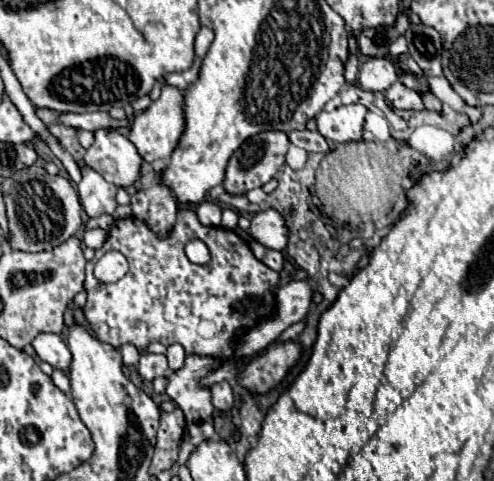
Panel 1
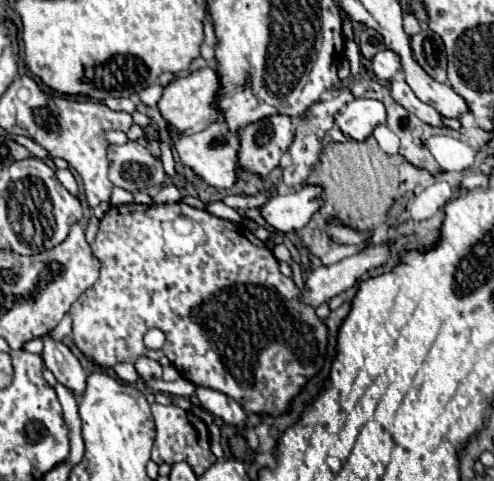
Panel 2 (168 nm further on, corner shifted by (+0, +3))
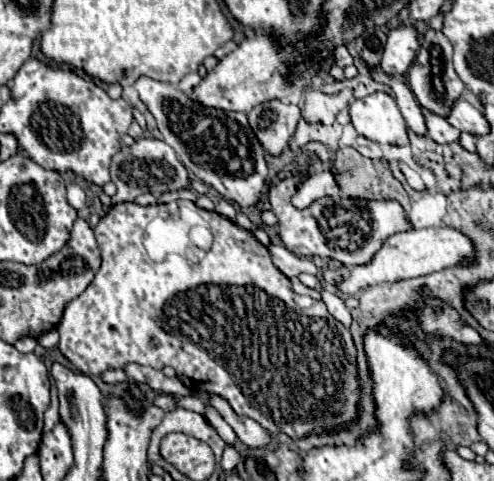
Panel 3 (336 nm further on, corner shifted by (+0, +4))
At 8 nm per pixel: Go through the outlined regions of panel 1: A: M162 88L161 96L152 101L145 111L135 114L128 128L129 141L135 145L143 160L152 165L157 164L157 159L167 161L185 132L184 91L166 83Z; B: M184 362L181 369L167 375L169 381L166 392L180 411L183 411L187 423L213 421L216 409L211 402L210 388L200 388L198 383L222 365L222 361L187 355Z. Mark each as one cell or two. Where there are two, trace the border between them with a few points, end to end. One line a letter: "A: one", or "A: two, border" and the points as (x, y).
A: one
B: one

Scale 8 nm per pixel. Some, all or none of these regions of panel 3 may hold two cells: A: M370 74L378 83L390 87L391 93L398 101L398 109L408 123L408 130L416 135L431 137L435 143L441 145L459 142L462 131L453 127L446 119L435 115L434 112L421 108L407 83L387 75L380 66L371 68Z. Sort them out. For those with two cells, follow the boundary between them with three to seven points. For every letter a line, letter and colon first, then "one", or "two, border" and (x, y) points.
A: two, border (422, 108), (423, 121), (426, 124), (428, 135)

